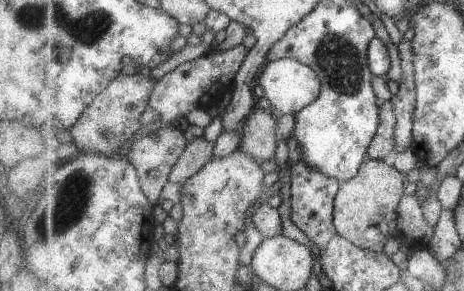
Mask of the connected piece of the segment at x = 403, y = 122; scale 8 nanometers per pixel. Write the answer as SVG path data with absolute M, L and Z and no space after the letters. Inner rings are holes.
M401 40L398 44L400 53L400 66L402 67L402 78L399 88L390 100L393 102L397 116L397 138L398 151L410 148L414 144L413 127L416 113L417 91L415 82L415 52L413 43L409 40Z

